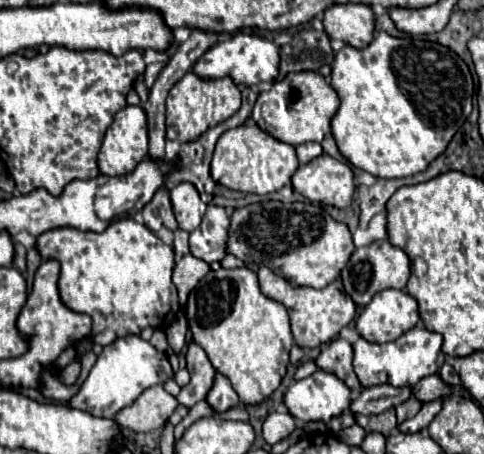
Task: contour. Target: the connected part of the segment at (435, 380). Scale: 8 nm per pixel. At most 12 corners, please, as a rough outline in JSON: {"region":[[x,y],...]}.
{"region":[[438,375],[424,377],[412,395],[426,403],[454,393]]}

